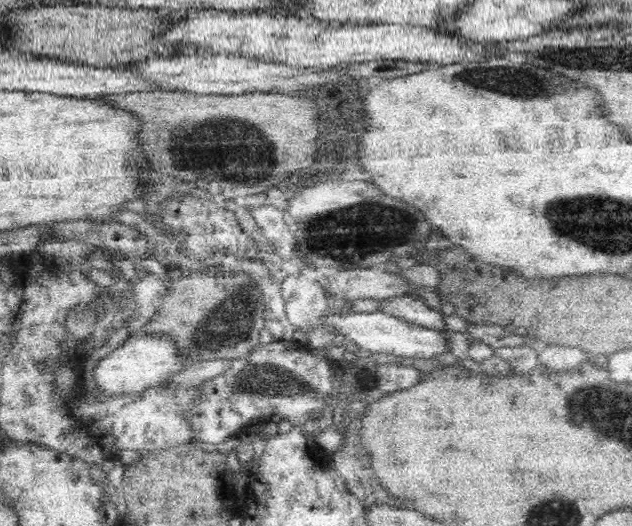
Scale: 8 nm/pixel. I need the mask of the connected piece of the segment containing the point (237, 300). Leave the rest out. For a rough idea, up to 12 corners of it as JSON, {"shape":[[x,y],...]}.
{"shape":[[254,274],[173,279],[144,334],[194,362],[254,354],[265,328]]}

